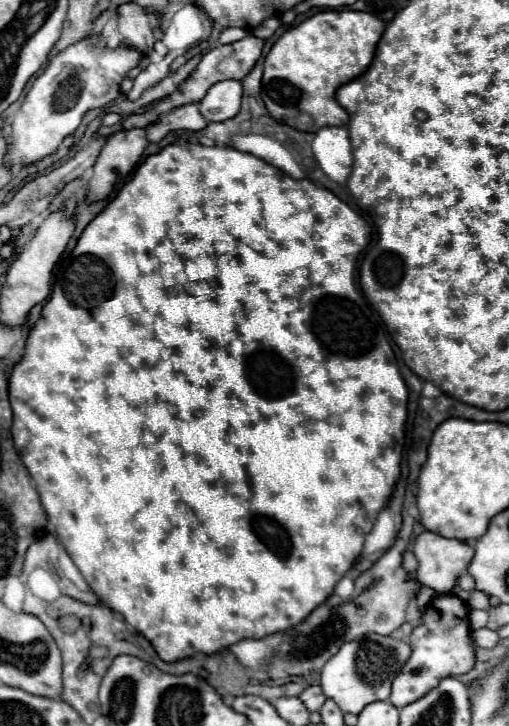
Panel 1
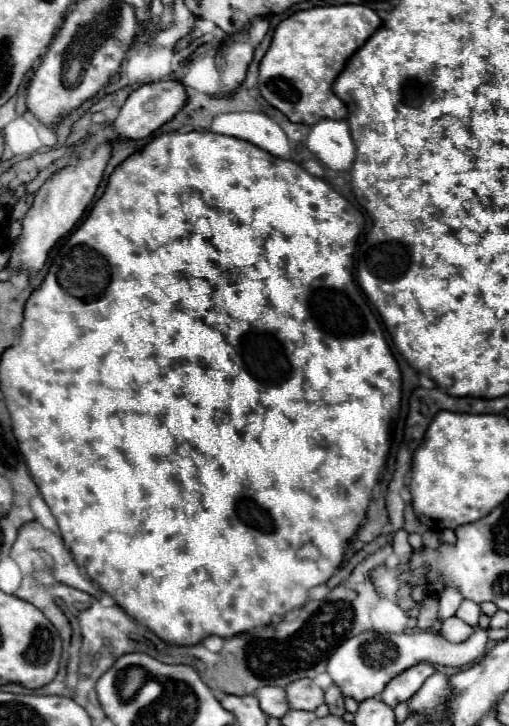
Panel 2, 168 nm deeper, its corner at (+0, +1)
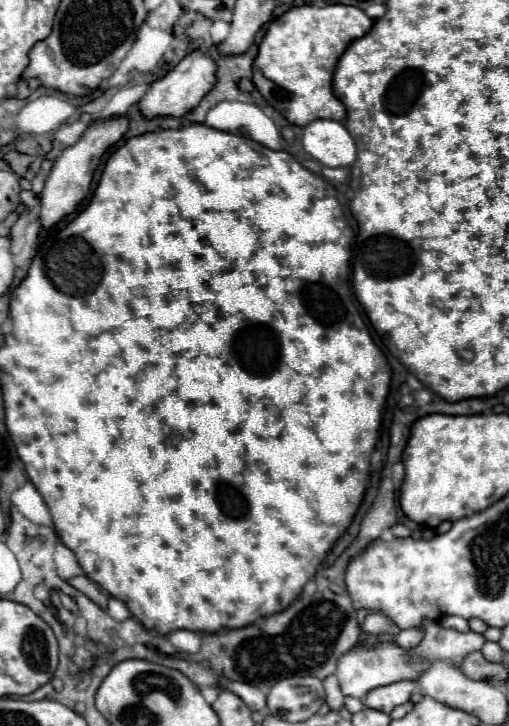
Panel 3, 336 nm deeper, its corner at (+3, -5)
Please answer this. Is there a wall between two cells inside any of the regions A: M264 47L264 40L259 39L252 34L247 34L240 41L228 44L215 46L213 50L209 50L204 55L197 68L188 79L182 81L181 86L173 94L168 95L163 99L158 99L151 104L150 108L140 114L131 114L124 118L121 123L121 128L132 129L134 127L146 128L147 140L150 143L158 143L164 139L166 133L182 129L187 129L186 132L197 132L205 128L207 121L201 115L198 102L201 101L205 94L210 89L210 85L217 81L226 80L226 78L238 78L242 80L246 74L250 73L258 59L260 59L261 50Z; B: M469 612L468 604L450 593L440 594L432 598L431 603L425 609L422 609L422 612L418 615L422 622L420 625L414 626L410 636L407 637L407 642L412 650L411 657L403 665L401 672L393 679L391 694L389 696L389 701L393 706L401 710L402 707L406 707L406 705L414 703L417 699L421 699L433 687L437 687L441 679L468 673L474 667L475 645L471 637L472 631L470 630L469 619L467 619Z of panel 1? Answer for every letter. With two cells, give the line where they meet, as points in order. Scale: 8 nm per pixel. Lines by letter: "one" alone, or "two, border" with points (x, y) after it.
A: two, border (197, 102), (181, 104), (162, 113), (146, 128)
B: one

